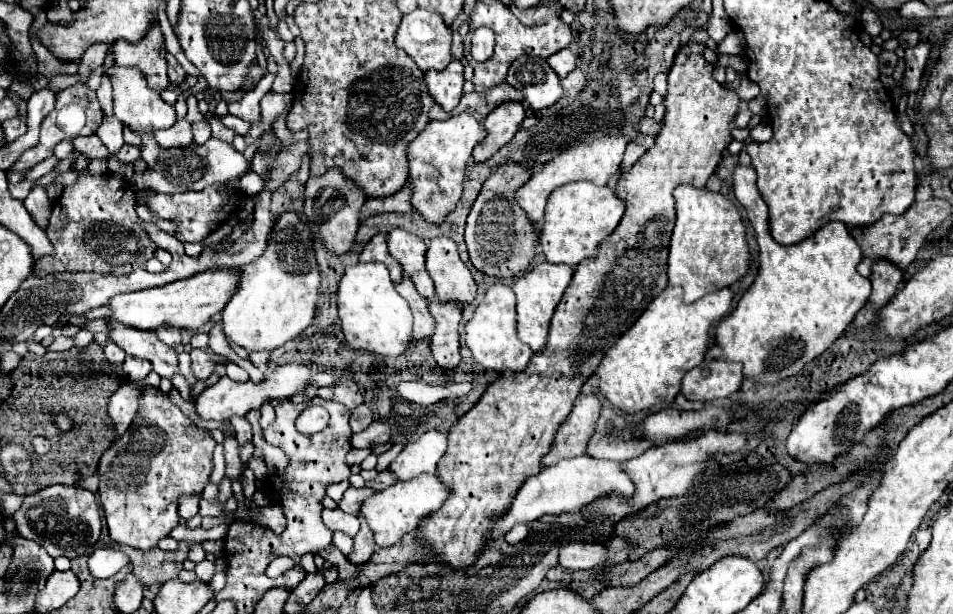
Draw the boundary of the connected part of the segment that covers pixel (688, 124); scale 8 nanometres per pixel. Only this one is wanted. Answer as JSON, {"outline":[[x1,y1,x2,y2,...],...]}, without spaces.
{"outline":[[688,41,676,53,674,65,668,73,668,91,664,97,664,129,658,133,654,147,648,149,630,171,622,173,614,193,626,203,626,213,618,229,610,237,606,237,606,241,602,241,602,247,598,247,598,257,586,259,574,269,574,277,552,317,546,349,534,353,534,357,530,359,530,367,524,373,510,373,496,379,484,391,480,401,464,417,460,417,456,425,452,425,448,433,448,451,438,467,438,477,444,485,448,485,452,493,442,503,442,507,430,517,424,517,416,529,418,551,430,551,434,555,430,559,432,563,446,565,452,571,466,571,478,561,478,555,488,543,486,529,490,529,490,517,494,517,494,513,502,513,502,509,510,505,514,493,518,493,526,477,540,473,540,459,550,451,558,425,562,425,562,421,566,421,566,417,570,415,570,409,578,397,578,389,586,381,582,377,584,367,588,367,588,371,594,369,602,361,608,347,626,329,634,325,634,321,650,305,652,289,654,297,658,297,668,287,668,243,676,219,672,191,680,183,688,183,694,187,706,185,708,177,714,173,716,165,722,159,724,147,728,147,728,143,732,141,730,129,740,103,734,91,726,91,720,83,712,79,712,69,696,69,698,63,706,63,696,61,696,47,706,45,698,41]]}

